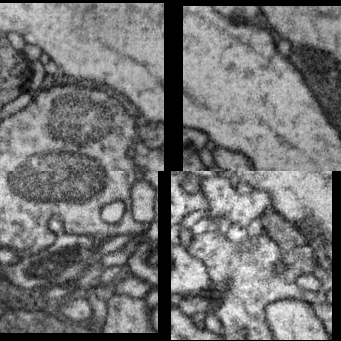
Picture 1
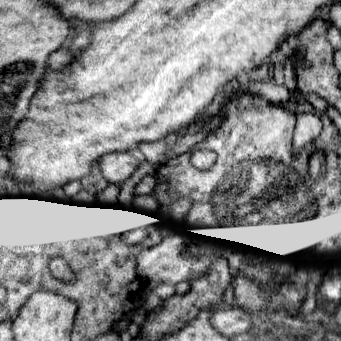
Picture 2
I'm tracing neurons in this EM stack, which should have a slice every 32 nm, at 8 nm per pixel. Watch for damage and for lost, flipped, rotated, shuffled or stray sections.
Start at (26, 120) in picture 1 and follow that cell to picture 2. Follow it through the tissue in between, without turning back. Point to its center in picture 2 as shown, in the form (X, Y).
(256, 198)

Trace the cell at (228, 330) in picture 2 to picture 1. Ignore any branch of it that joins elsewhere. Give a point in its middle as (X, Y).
(76, 310)

